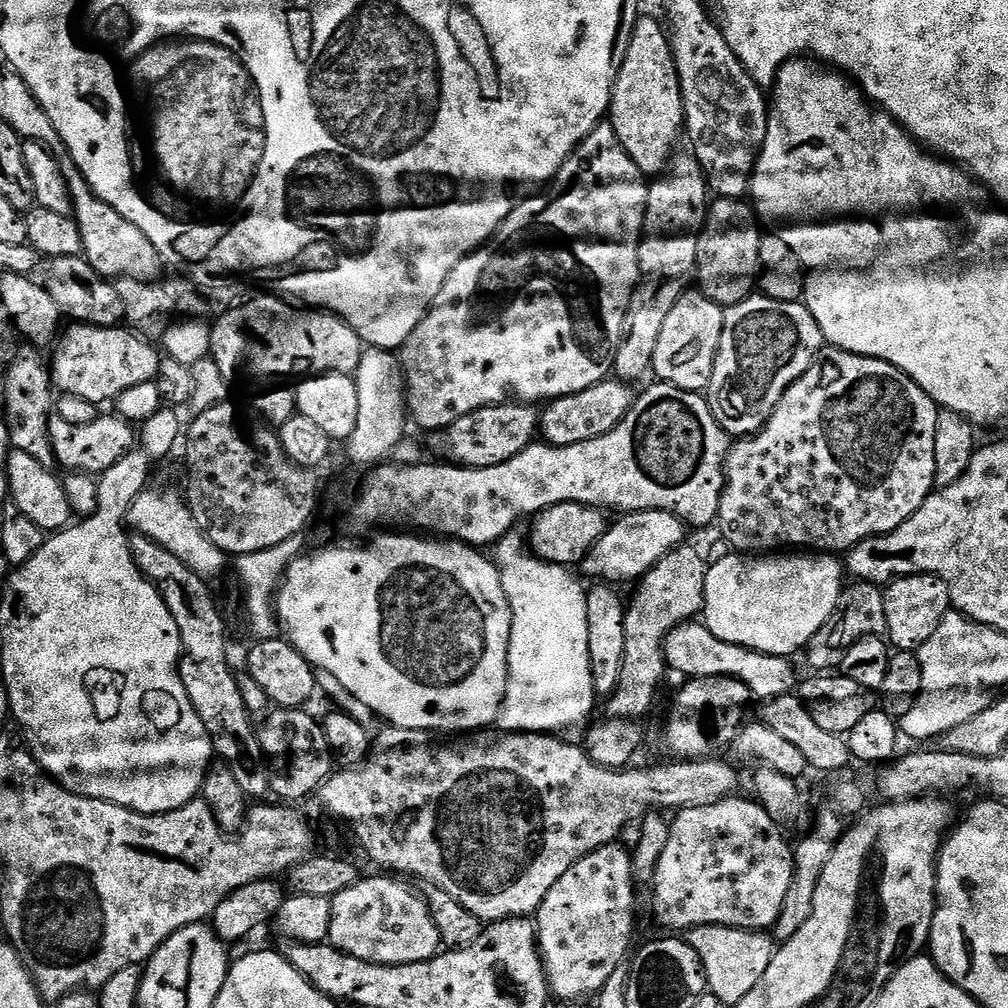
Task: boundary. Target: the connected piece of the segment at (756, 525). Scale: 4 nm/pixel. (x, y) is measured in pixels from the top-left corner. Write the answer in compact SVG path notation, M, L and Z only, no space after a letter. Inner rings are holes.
M825 346L820 349L816 359L812 361L810 370L798 378L786 390L782 402L774 410L774 414L764 423L761 432L755 436L746 436L737 439L729 447L728 457L724 463L724 489L720 495L720 515L718 529L729 544L729 549L740 554L772 554L777 550L815 550L820 554L844 554L858 542L871 536L886 534L922 502L932 495L936 488L936 471L934 470L934 430L938 430L938 405L932 401L923 390L915 384L902 370L885 360L875 360L869 356L859 356L853 352L844 352L841 348Z

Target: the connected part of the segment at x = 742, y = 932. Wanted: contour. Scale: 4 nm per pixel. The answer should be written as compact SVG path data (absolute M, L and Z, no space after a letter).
M698 926L687 929L688 944L698 954L704 968L707 991L720 1000L721 1005L735 1006L762 982L766 966L770 966L777 945L773 937L764 930L750 928L727 928L726 926Z

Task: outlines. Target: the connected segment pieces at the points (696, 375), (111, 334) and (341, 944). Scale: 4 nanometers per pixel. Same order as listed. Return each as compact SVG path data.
M699 290L685 292L662 325L658 347L654 350L652 372L657 381L673 384L687 392L703 393L714 374L714 362L722 338L725 309L710 302Z
M79 322L68 327L59 333L54 344L56 353L50 356L52 386L57 393L104 406L107 400L115 402L122 390L130 390L130 386L150 382L160 375L162 356L157 345L127 327L95 328L93 324Z
M380 874L384 876L368 876L365 875L359 882L357 882L354 886L350 886L350 890L342 890L342 894L338 894L334 899L332 899L332 909L330 910L330 930L328 931L328 938L327 943L332 944L338 950L342 950L346 954L354 954L354 958L362 958L366 962L374 962L375 964L413 964L414 962L426 962L430 958L434 958L437 954L441 951L442 945L440 943L440 935L438 934L438 926L434 926L434 918L432 917L432 911L428 909L428 901L425 899L423 895L420 896L416 892L411 892L410 889L407 888L406 885L403 884L403 879L400 878L393 878L391 875L388 874Z

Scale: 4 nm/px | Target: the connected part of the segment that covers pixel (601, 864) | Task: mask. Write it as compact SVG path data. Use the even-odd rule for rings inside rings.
M613 842L583 856L577 864L570 866L546 894L542 906L534 914L536 942L540 958L544 962L544 973L548 979L548 990L560 1000L580 1000L583 996L595 997L602 986L618 970L618 966L629 959L633 951L632 931L636 928L636 891L638 885L632 879L632 857L629 849L619 848Z

